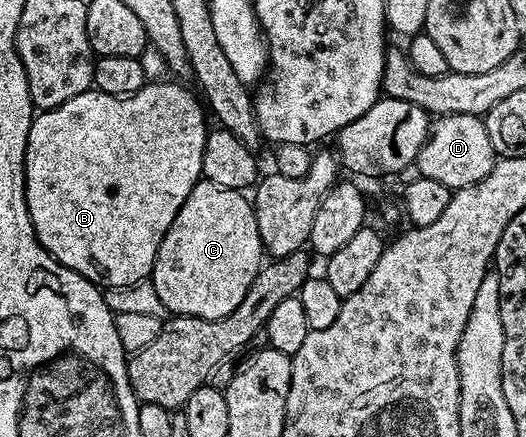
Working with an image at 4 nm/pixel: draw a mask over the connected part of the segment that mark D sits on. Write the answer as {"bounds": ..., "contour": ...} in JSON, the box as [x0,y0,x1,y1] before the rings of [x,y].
{"bounds":[414,114,496,190],"contour":[[[449,114],[440,116],[431,125],[427,141],[421,146],[419,157],[414,162],[418,175],[434,178],[452,190],[464,188],[473,182],[481,182],[496,162],[493,142],[489,142],[489,130],[484,117],[473,114]]]}

